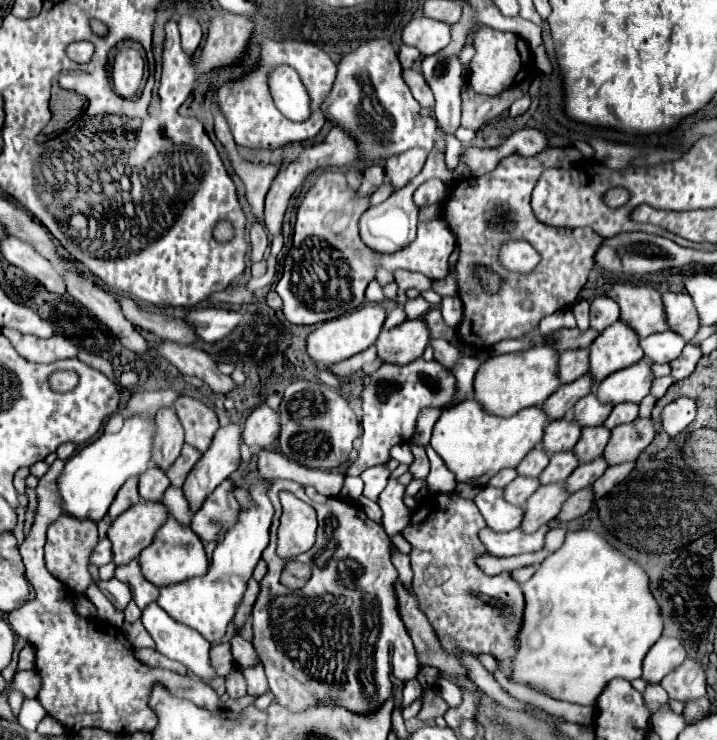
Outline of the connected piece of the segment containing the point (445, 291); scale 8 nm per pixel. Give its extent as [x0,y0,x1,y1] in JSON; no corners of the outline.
[432,270,458,296]

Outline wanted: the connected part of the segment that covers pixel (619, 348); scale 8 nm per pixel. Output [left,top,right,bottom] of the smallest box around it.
[590,320,644,380]

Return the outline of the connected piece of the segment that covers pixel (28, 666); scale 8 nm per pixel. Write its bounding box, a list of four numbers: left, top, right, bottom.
[18,644,34,670]

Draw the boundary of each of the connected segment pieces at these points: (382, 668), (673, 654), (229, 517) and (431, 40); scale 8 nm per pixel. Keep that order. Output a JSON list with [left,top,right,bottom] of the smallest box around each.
[[252,480,420,714],[642,636,686,684],[192,480,240,542],[402,16,452,56]]

